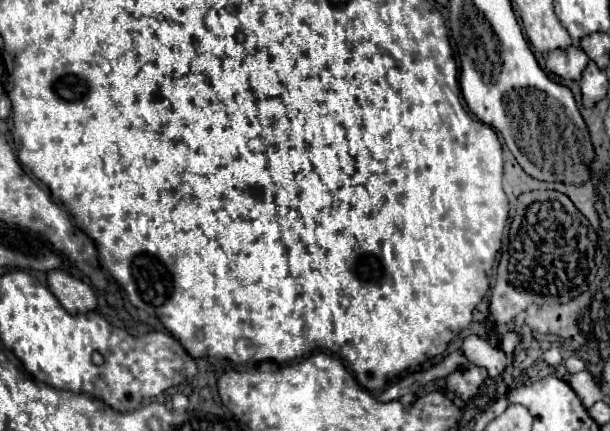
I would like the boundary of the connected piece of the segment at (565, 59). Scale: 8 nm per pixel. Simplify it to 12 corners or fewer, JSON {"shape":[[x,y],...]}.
{"shape":[[578,44],[546,54],[546,68],[580,80],[588,56]]}

